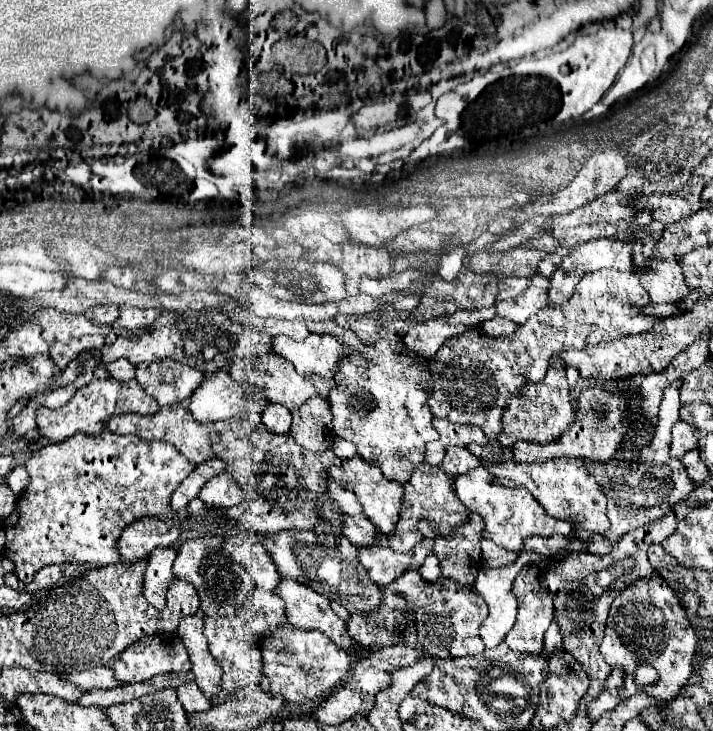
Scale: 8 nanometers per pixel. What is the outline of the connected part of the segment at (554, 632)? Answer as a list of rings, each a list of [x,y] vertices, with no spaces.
[[[552,617],[552,625],[550,625],[550,629],[546,631],[546,635],[544,635],[544,657],[548,659],[548,653],[550,651],[554,651],[554,649],[562,649],[562,639],[560,639],[560,627],[558,627],[558,623],[556,623],[556,617]]]

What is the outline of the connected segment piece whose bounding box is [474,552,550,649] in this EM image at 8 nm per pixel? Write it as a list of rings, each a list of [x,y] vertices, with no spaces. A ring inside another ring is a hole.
[[[522,552],[518,555],[514,565],[500,567],[500,569],[480,569],[474,589],[482,595],[482,599],[488,605],[488,611],[490,611],[488,617],[484,619],[484,623],[480,625],[480,637],[482,637],[482,641],[484,641],[484,645],[488,649],[498,647],[504,641],[506,633],[512,629],[514,621],[516,621],[516,599],[512,597],[512,581],[514,581],[514,577],[520,573],[520,569],[523,569],[524,565],[536,565],[543,569],[549,560],[550,558],[547,558],[546,555],[542,557],[540,553]]]

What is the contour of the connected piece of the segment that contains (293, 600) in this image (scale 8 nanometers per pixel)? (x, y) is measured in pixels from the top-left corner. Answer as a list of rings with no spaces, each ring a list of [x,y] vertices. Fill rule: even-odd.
[[[282,577],[276,593],[286,603],[290,625],[303,630],[324,631],[342,649],[358,651],[358,643],[348,635],[346,622],[332,611],[327,597],[306,589],[306,585],[300,585],[298,581],[292,581],[288,577]]]

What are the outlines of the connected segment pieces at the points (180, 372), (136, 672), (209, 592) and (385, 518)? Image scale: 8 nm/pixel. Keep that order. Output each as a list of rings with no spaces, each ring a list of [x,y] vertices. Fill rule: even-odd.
[[[170,357],[156,363],[136,365],[136,381],[144,387],[150,397],[158,401],[160,407],[182,403],[192,395],[192,389],[196,389],[202,379],[202,371],[178,363]]]
[[[148,635],[142,637],[140,641],[128,645],[120,653],[120,657],[114,663],[114,677],[124,683],[136,683],[136,681],[146,681],[156,675],[166,675],[166,673],[186,673],[190,671],[190,659],[186,653],[184,643],[176,635]]]
[[[216,533],[186,539],[178,547],[178,557],[174,561],[174,575],[196,587],[196,593],[202,603],[200,609],[204,613],[216,615],[232,615],[238,605],[244,605],[244,601],[248,601],[250,591],[256,587],[252,575],[244,573],[244,567],[234,565],[232,557],[228,557],[228,553],[222,547],[222,537]]]
[[[354,455],[348,461],[342,461],[340,467],[330,467],[326,471],[326,479],[338,483],[344,489],[352,489],[356,493],[356,499],[360,501],[360,505],[364,505],[364,515],[372,521],[372,525],[376,525],[376,529],[380,533],[390,535],[394,531],[398,513],[400,513],[400,499],[402,499],[402,491],[404,491],[400,483],[384,479],[380,469],[376,465],[368,465],[360,455]]]

